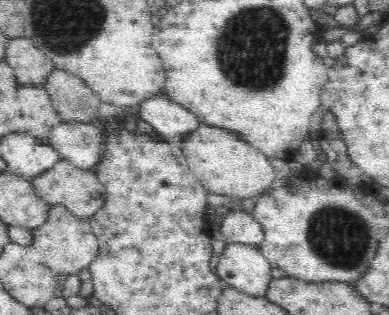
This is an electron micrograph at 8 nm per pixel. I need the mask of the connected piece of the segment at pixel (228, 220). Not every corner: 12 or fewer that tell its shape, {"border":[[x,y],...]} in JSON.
{"border":[[223,210],[226,243],[258,246],[265,233],[244,210]]}

